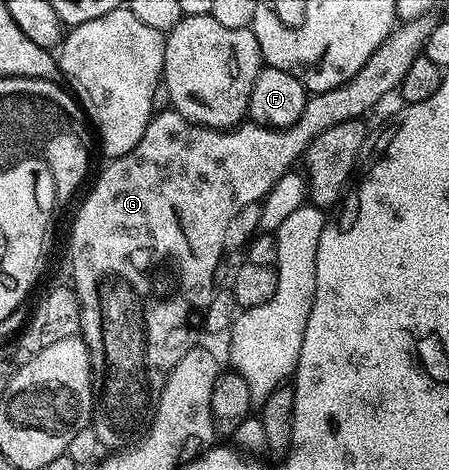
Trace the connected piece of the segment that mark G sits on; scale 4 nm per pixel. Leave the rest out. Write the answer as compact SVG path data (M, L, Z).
M421 18L407 24L395 25L388 37L380 44L380 48L376 48L376 52L372 52L372 56L368 56L364 68L360 68L360 72L356 72L356 76L352 76L352 80L348 80L323 94L310 94L304 104L304 112L300 112L300 120L296 120L296 124L285 126L282 130L273 130L271 126L259 126L257 122L249 120L243 121L233 128L214 130L211 126L202 126L200 123L188 121L179 110L162 108L151 117L148 128L144 128L144 136L140 136L140 144L136 144L136 148L132 148L132 152L119 158L109 159L105 163L107 166L103 168L102 175L98 179L96 179L97 177L93 179L93 182L95 181L94 187L92 187L92 182L89 187L89 190L91 189L90 195L83 200L82 207L79 208L78 215L74 218L74 227L70 230L70 278L74 281L72 289L80 304L80 337L82 343L86 345L86 351L90 357L90 372L94 383L92 425L96 436L100 436L103 447L121 448L135 436L141 435L150 425L150 419L153 418L158 398L162 395L168 371L176 368L176 364L180 364L180 360L184 360L186 353L195 345L194 329L199 329L200 319L205 308L216 293L213 272L218 263L223 261L222 249L226 246L226 233L229 232L230 225L237 220L238 213L245 206L252 205L253 202L254 205L261 203L262 199L266 197L266 193L276 184L276 180L280 180L280 176L284 176L292 169L297 158L299 161L305 155L306 150L310 147L310 141L316 136L320 136L320 132L324 132L328 128L336 128L336 124L344 124L344 120L365 119L366 113L377 102L384 101L390 93L393 95L404 80L404 75L408 73L412 60L423 57L431 25L430 18Z

